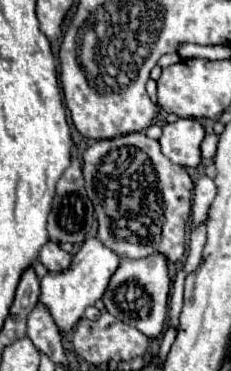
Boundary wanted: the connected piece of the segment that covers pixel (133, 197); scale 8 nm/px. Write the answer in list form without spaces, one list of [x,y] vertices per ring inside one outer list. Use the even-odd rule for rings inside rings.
[[[133,132],[109,140],[97,140],[83,154],[83,176],[87,196],[93,202],[95,216],[99,222],[97,238],[109,250],[113,250],[119,258],[131,260],[163,254],[169,262],[183,262],[187,248],[185,226],[191,216],[193,182],[183,166],[177,166],[163,156],[157,140],[147,138],[143,132]]]

